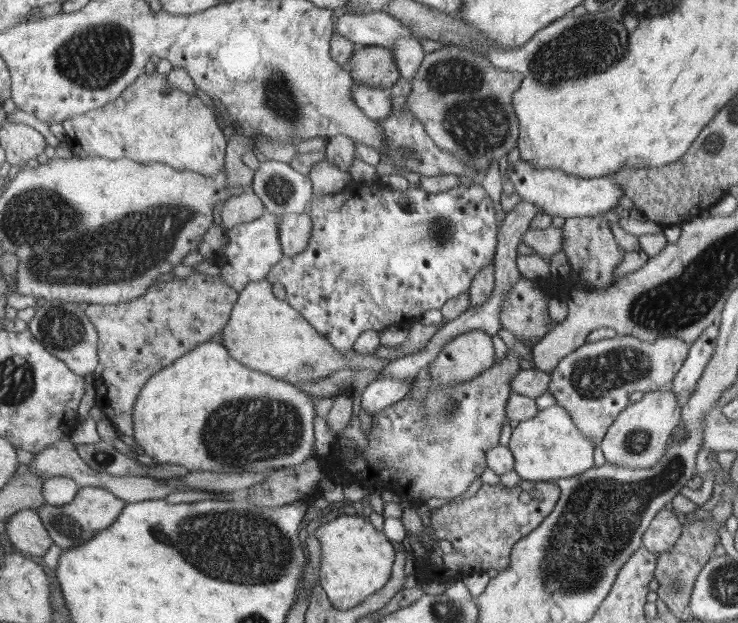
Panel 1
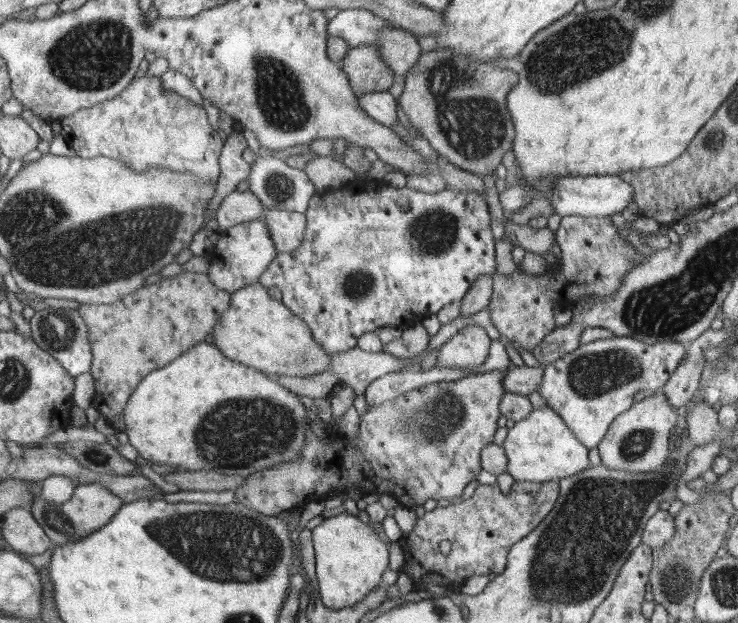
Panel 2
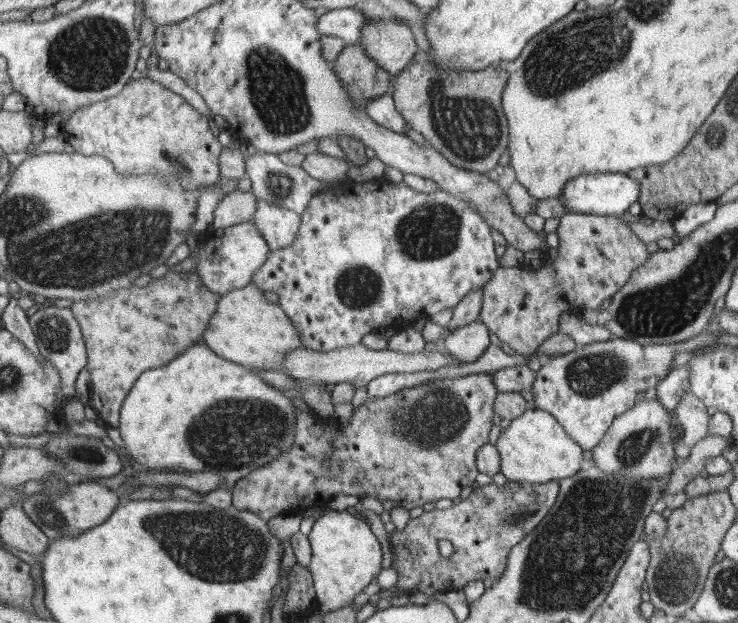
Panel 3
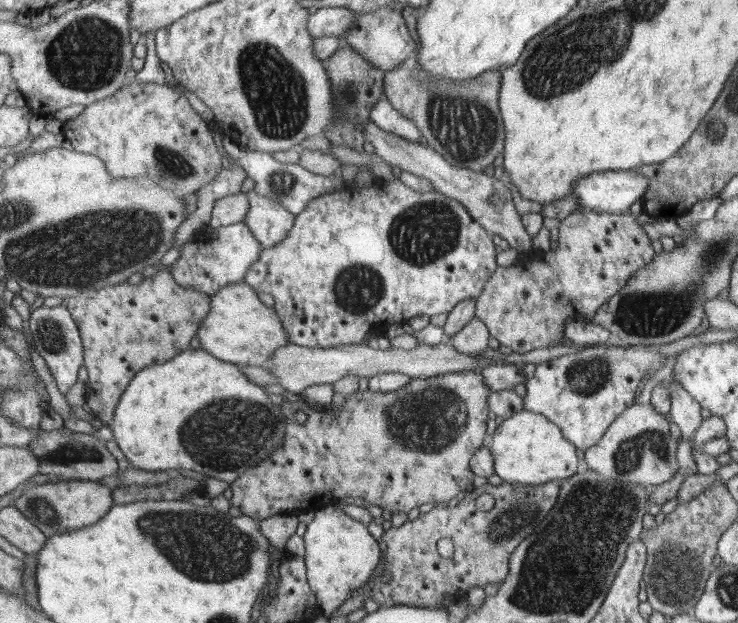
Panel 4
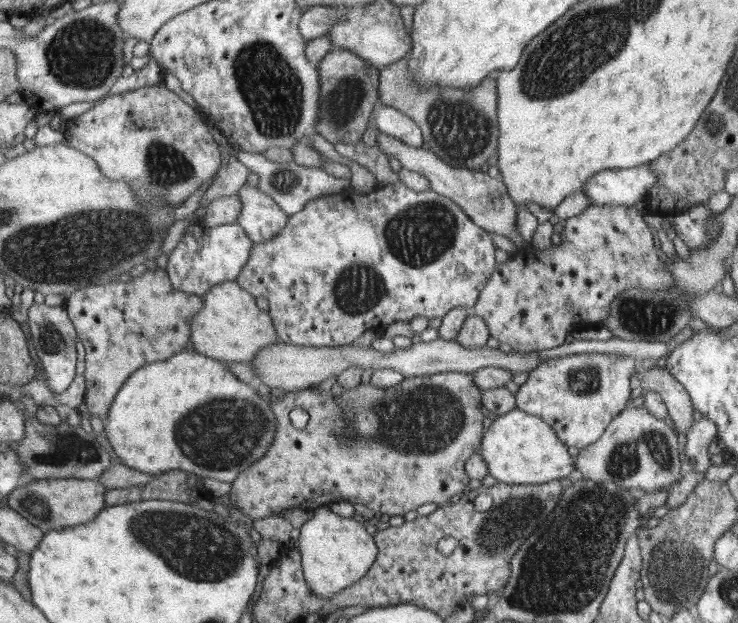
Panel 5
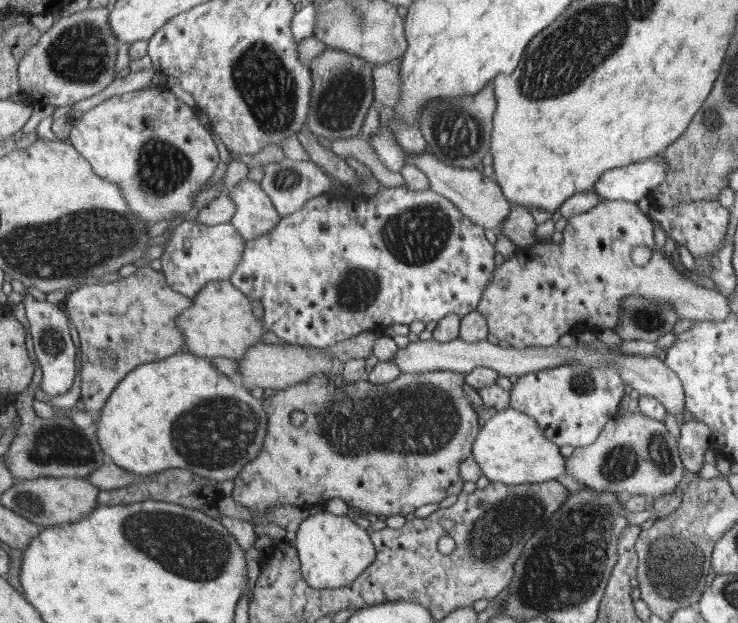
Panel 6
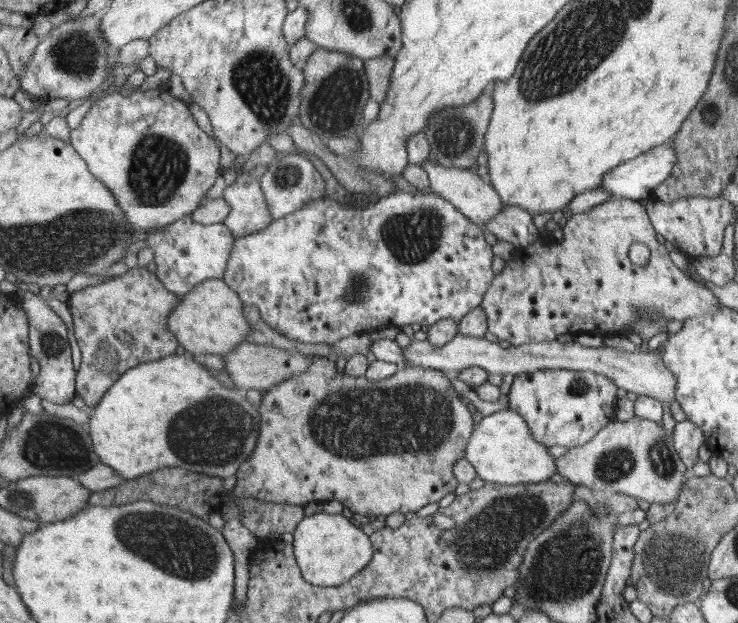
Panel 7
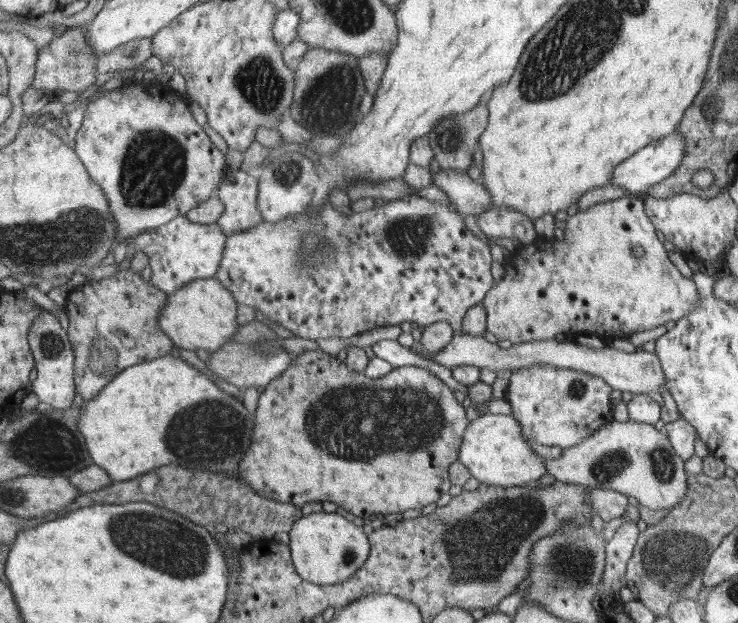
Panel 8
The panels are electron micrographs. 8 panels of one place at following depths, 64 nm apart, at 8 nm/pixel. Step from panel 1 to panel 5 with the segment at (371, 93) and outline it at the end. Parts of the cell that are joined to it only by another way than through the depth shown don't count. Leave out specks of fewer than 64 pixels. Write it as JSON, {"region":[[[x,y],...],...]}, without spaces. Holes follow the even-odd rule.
{"region":[[[378,103],[370,119],[379,132],[394,136],[398,140],[402,140],[404,144],[412,145],[414,148],[424,146],[421,128],[398,109]]]}

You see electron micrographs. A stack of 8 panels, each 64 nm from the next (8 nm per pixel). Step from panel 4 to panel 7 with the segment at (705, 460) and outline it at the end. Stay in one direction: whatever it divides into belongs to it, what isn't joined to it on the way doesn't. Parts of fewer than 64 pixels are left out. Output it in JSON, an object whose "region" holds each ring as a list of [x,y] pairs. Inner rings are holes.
{"region":[[[684,420],[684,422],[678,422],[674,426],[672,437],[674,438],[676,452],[679,453],[684,464],[688,465],[691,470],[699,460],[698,452],[700,446],[705,443],[702,430],[692,422]]]}

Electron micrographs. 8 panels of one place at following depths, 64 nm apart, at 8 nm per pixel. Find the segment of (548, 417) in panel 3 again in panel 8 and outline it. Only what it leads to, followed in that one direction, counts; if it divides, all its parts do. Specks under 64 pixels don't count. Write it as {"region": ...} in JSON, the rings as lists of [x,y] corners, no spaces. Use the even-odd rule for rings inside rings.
{"region":[[[482,414],[472,420],[460,445],[459,460],[468,468],[472,478],[488,485],[514,487],[532,485],[534,481],[548,473],[547,460],[526,443],[522,425],[516,416],[506,414]]]}

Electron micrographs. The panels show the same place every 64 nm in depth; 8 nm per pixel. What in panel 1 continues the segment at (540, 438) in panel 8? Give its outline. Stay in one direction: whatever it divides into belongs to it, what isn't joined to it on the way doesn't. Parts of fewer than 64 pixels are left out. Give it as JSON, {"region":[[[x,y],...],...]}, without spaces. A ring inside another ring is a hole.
{"region":[[[618,335],[593,343],[585,342],[572,354],[562,358],[556,368],[551,371],[547,392],[556,399],[557,406],[571,413],[571,420],[575,422],[579,432],[598,445],[603,442],[604,436],[607,435],[618,416],[630,406],[630,394],[633,392],[646,394],[669,386],[671,380],[678,375],[680,368],[687,361],[690,348],[687,341],[680,340],[676,336],[648,341],[640,340],[636,336]]]}

